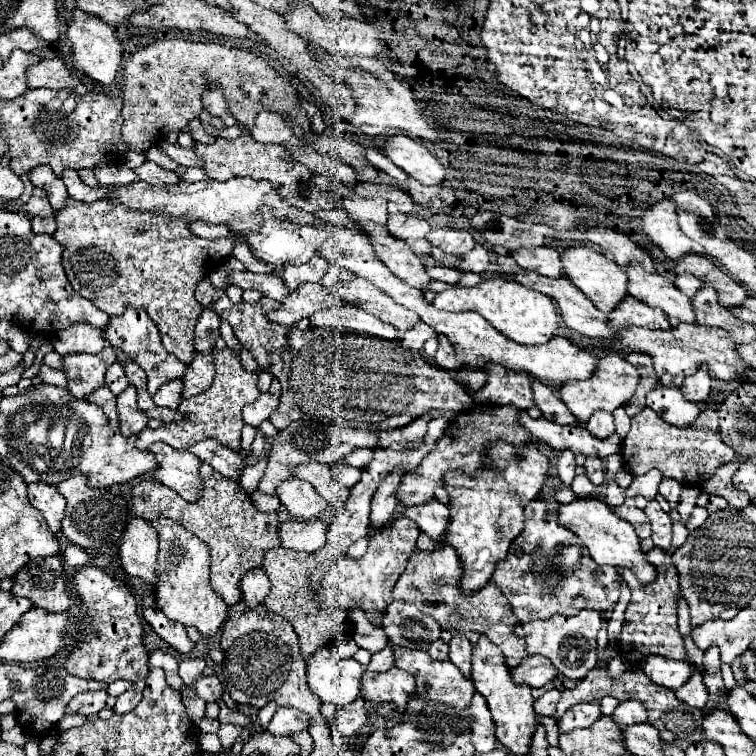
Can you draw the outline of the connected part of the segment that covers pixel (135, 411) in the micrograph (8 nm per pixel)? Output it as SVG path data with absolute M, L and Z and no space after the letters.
M128 386L118 396L118 420L120 420L120 434L122 436L136 436L146 424L146 414L136 404L136 388Z

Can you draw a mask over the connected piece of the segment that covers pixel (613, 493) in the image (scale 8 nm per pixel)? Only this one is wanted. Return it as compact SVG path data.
M610 480L610 484L608 484L608 494L606 494L606 502L614 508L614 506L620 506L620 504L624 502L624 498L626 498L624 490L622 490L614 480Z

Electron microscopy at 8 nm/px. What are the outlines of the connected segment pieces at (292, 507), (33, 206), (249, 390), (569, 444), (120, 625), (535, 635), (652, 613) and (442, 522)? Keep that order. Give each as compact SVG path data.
M300 478L284 480L276 488L276 494L280 496L280 500L288 508L288 512L300 520L314 518L328 506L328 502L322 496L318 496L318 492L314 492L314 488L306 482L302 482Z
M34 188L28 204L24 206L24 212L28 216L42 216L42 218L46 218L46 216L54 214L54 208L50 206L46 192L42 188Z
M214 348L212 352L214 352L214 358L216 358L216 376L214 376L212 388L208 388L208 392L204 392L202 396L194 396L190 400L184 400L178 406L178 410L182 414L186 414L184 420L168 422L168 424L164 424L158 430L146 430L144 428L138 434L138 440L136 440L136 448L138 450L146 450L152 442L158 442L158 440L170 444L176 450L188 450L192 444L196 444L196 442L200 442L204 438L216 438L220 444L240 452L240 456L242 456L246 466L258 462L256 454L252 454L252 452L250 454L242 454L242 448L240 448L240 440L242 440L240 434L242 434L242 426L244 426L242 408L246 404L254 402L260 396L258 386L256 386L258 372L252 372L252 374L246 372L242 368L242 364L240 364L240 358L234 356L228 348L224 348L224 350L216 350Z
M526 410L520 412L520 424L524 424L526 430L532 432L532 436L538 436L540 440L546 440L556 450L572 450L574 454L584 456L598 456L608 458L610 454L620 452L622 438L614 432L608 438L596 438L592 436L584 426L560 426L546 418L530 418Z
M82 566L76 570L72 576L72 592L80 598L84 614L76 616L76 622L70 628L70 634L74 634L74 630L78 632L78 640L72 642L64 668L72 676L94 678L106 684L116 680L132 682L130 690L116 700L116 712L126 714L140 702L144 682L150 672L148 650L144 648L144 628L138 620L136 600L124 582L94 566Z
M580 612L578 616L572 616L572 618L564 618L556 614L550 620L536 620L524 626L526 650L530 656L532 654L546 656L554 664L558 674L570 680L584 680L598 660L596 634L600 626L602 626L602 616L598 612Z
M652 548L646 552L646 562L652 564L658 572L654 584L638 584L634 580L634 576L630 574L630 570L624 570L622 578L628 584L632 598L626 606L624 612L624 626L622 626L622 634L620 634L620 644L618 650L620 654L628 660L632 654L638 652L640 658L650 656L650 654L660 654L664 658L674 658L674 660L688 660L684 642L678 634L678 594L680 594L680 586L678 586L678 570L672 564L672 556L670 552L662 552L660 548Z
M430 500L420 506L406 506L402 510L402 516L414 520L420 532L428 534L436 542L442 540L442 534L448 526L448 506L438 500Z

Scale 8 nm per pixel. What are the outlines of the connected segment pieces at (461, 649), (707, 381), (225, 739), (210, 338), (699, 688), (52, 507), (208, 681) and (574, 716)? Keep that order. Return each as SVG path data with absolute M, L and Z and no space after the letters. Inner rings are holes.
M454 636L452 642L450 642L450 660L458 666L458 670L470 678L470 670L472 670L472 664L470 664L470 656L472 656L472 644L466 636Z
M698 368L696 374L692 376L686 376L682 386L680 386L680 392L686 396L686 400L690 402L704 402L708 396L710 396L710 384L712 384L712 378L710 374L706 372L706 368Z
M222 724L220 730L218 730L218 736L220 736L220 742L224 748L232 748L232 744L236 742L236 738L240 736L240 726L234 726L234 724Z
M204 308L198 324L196 324L196 352L204 354L210 352L220 338L220 316L216 312L210 312L210 308Z
M694 670L690 680L682 688L676 690L676 698L686 702L692 708L700 708L702 710L708 704L708 692L706 692L706 686L702 682L702 674Z
M34 482L34 484L28 484L28 498L30 498L30 504L44 516L50 532L56 536L60 532L60 524L66 516L64 496L56 490L56 486L50 486L44 482Z
M200 676L196 680L196 684L194 684L194 692L200 698L204 698L206 702L218 702L222 698L222 694L224 694L224 688L222 688L222 684L220 684L220 680L216 676L208 676L208 678Z
M584 702L576 704L566 710L562 718L558 718L558 730L560 734L566 734L574 728L588 728L600 718L600 702Z

